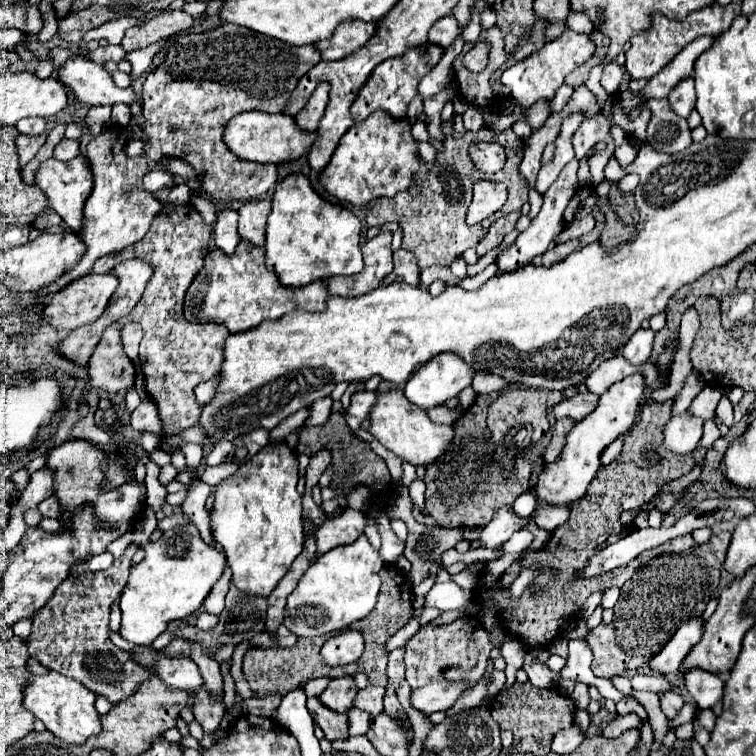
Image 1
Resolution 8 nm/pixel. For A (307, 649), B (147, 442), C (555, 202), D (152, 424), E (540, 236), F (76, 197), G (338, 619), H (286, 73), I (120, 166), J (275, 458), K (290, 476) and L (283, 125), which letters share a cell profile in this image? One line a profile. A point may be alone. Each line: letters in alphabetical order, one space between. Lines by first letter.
A
B
C E
D
F
G
H
I
J K
L

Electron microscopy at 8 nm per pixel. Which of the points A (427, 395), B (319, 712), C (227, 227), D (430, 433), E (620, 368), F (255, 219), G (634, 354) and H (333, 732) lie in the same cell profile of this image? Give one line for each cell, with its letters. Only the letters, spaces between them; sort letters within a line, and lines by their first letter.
A
B H
C
D
E
F
G

